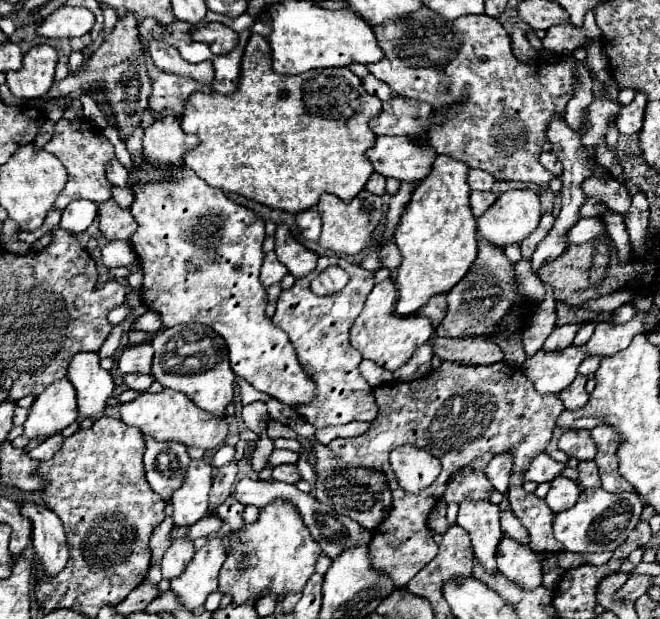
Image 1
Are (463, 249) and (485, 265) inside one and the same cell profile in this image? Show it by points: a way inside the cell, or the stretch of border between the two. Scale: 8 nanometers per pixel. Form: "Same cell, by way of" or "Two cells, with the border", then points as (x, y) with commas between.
Two cells, with the border (446, 294), (465, 277), (469, 269), (474, 265), (478, 255), (478, 238)

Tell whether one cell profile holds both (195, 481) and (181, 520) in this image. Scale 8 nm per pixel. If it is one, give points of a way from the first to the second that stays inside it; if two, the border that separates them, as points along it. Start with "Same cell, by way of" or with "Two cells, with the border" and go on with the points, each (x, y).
Same cell, by way of (180, 519)

